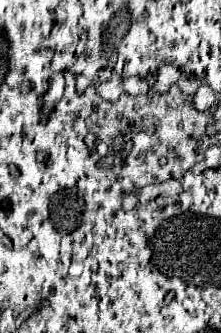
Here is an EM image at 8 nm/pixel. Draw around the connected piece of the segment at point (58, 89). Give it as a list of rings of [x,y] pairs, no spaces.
[[[53,77],[50,81],[48,92],[46,92],[42,100],[44,102],[44,119],[45,121],[49,117],[51,111],[54,109],[58,101],[63,96],[65,90],[65,82],[64,81],[57,81],[55,77]]]

